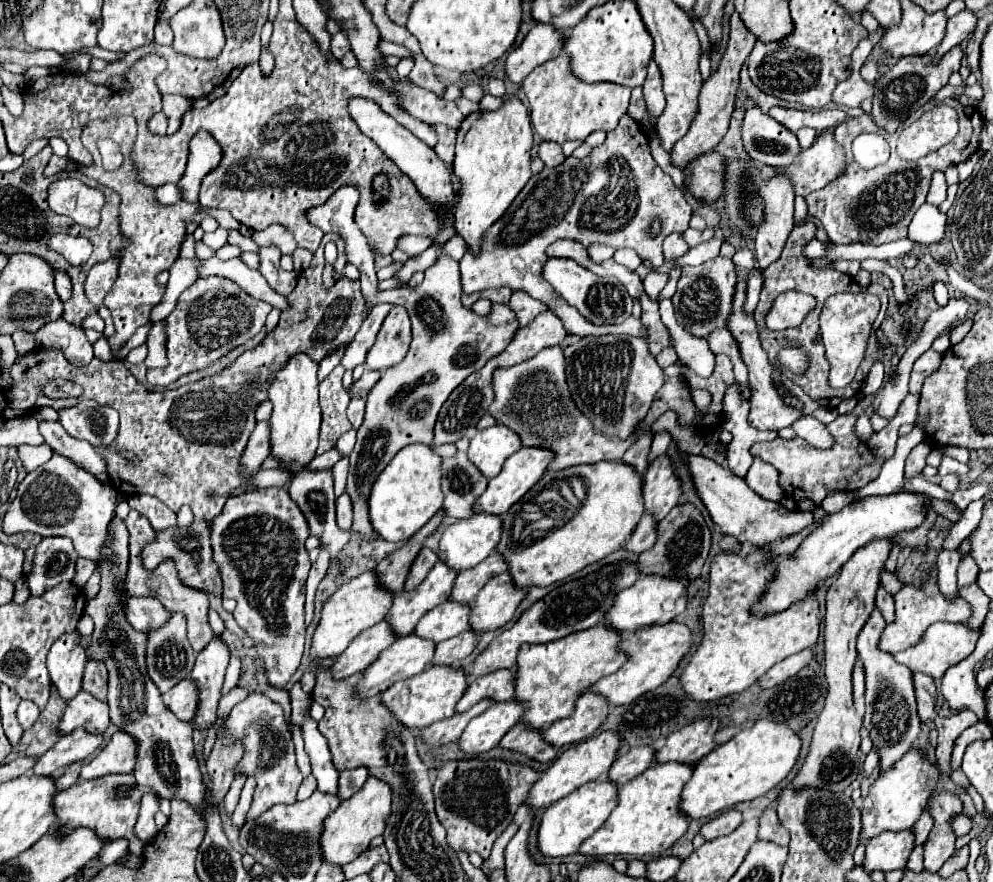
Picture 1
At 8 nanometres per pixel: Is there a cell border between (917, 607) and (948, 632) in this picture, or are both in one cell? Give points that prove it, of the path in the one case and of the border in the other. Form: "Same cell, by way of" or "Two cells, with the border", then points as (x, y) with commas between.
Two cells, with the border (894, 656), (917, 644), (918, 640), (922, 639), (922, 636), (925, 635), (927, 629), (933, 623), (967, 624)

